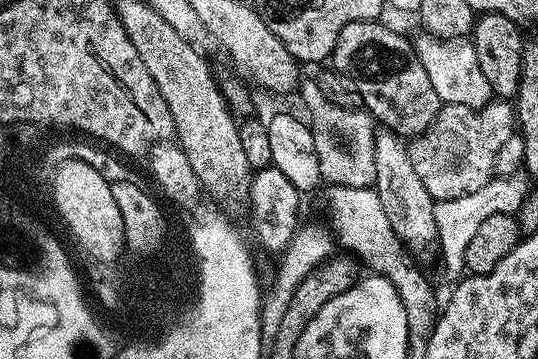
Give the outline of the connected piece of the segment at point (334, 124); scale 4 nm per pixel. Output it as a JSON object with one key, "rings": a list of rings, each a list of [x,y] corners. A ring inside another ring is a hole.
{"rings":[[[315,81],[301,82],[298,87],[303,103],[310,109],[309,120],[315,131],[315,148],[318,149],[319,173],[323,182],[331,186],[364,188],[376,182],[374,169],[374,141],[376,140],[375,119],[363,108],[349,108],[326,101]],[[333,133],[350,133],[349,149],[343,149]]]}

